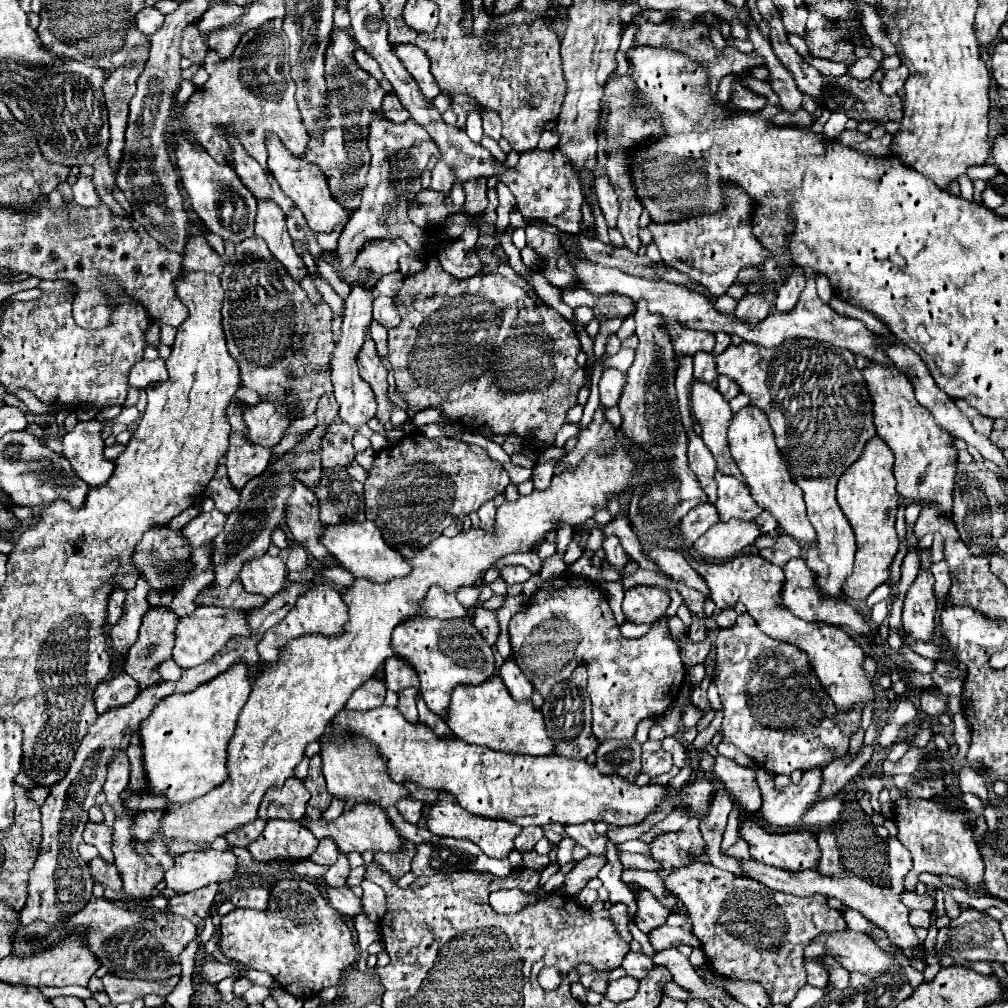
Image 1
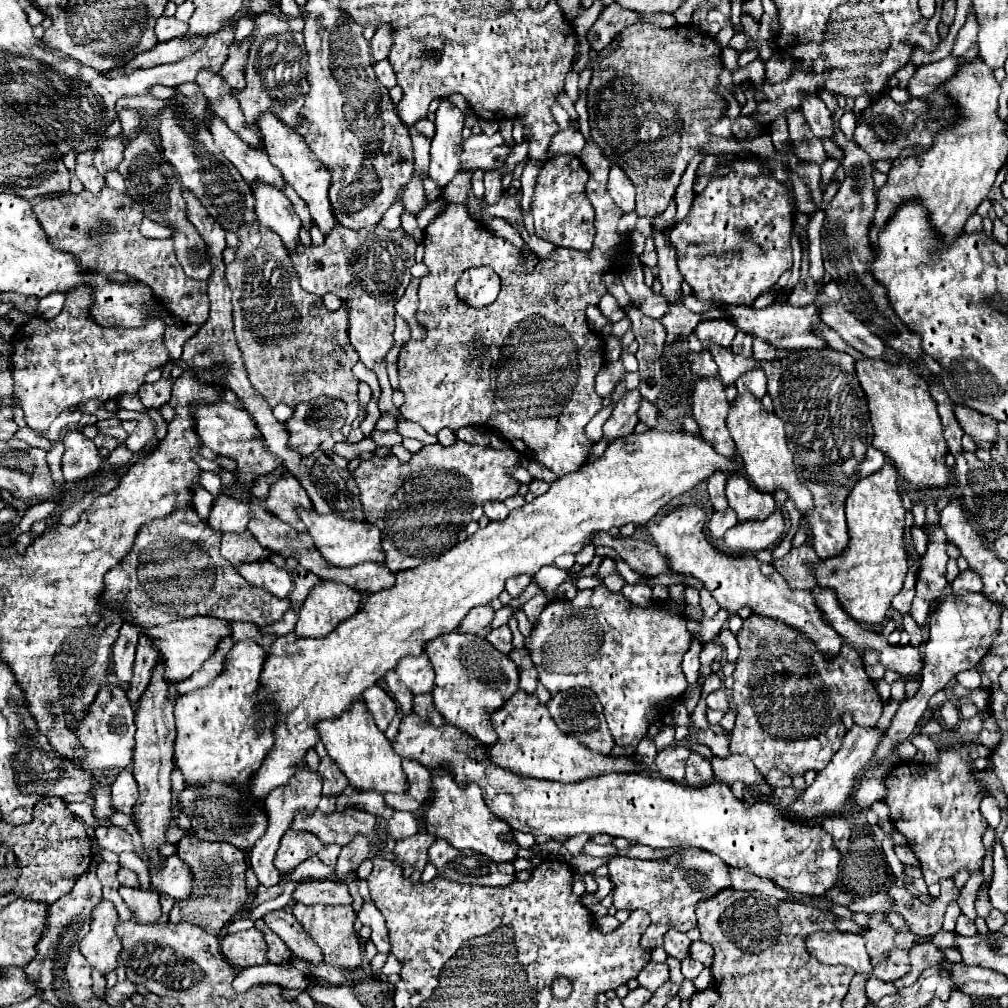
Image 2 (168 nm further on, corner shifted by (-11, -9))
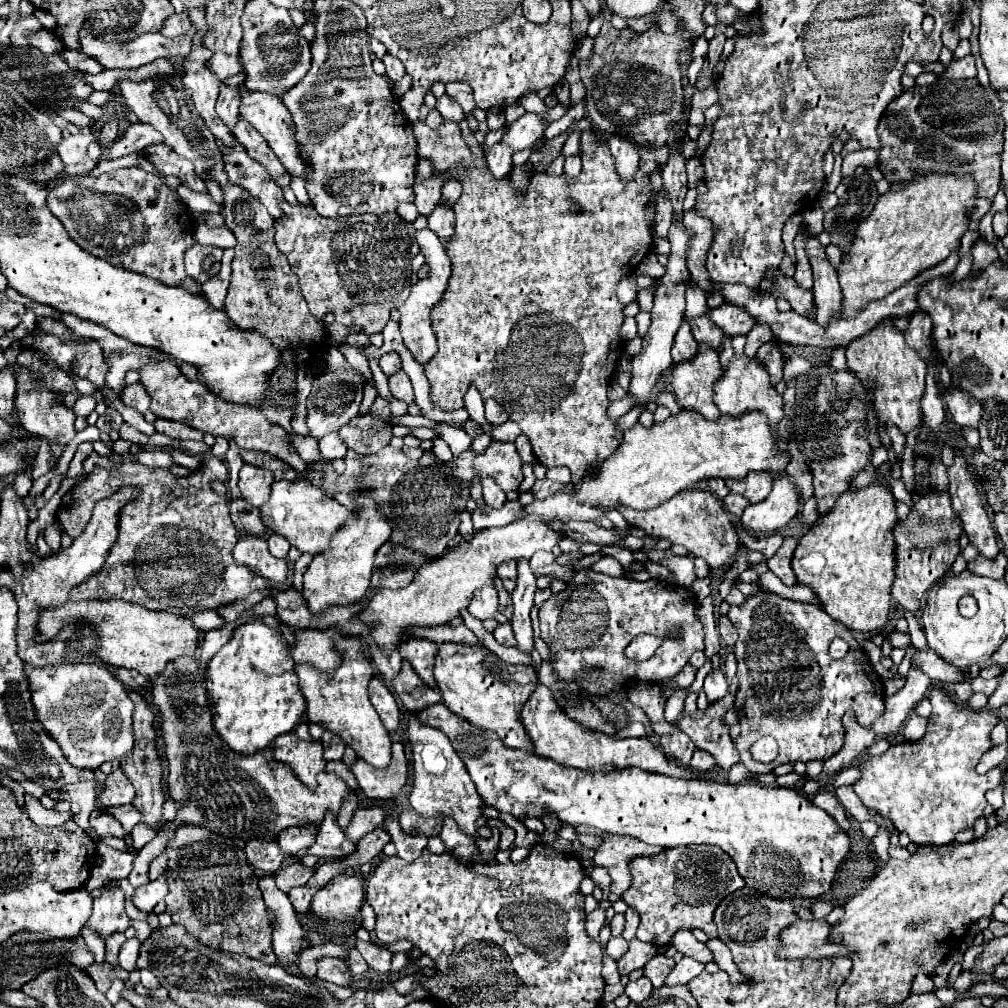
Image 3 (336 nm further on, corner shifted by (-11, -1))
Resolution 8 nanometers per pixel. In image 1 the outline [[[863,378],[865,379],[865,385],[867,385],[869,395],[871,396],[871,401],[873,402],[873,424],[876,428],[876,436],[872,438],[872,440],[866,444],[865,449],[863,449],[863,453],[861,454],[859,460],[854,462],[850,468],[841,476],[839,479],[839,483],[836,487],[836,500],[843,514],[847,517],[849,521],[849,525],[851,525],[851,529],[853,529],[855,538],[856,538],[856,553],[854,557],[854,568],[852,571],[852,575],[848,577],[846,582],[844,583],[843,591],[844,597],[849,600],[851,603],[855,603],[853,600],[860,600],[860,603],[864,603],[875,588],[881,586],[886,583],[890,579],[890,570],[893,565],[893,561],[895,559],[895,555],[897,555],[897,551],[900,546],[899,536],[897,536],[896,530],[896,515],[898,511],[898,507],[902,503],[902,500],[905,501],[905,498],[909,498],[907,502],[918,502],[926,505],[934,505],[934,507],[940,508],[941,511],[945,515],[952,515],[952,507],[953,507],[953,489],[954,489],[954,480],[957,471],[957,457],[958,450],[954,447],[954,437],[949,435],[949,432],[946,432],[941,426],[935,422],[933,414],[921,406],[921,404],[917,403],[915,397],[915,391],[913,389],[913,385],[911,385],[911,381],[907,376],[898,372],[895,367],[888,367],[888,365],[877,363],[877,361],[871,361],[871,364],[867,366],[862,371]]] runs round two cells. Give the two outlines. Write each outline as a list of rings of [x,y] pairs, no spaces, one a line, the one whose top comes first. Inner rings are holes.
[[[871,361],[871,364],[862,371],[865,385],[867,385],[871,401],[873,402],[873,424],[876,435],[887,444],[894,456],[894,475],[896,492],[901,500],[909,498],[907,502],[918,502],[934,505],[940,508],[945,515],[952,515],[954,480],[957,471],[958,450],[954,447],[954,437],[949,435],[935,422],[933,414],[917,403],[915,391],[907,376],[898,372],[895,367]]]
[[[877,435],[866,444],[859,460],[841,476],[836,487],[836,500],[843,514],[847,517],[851,529],[856,538],[856,553],[852,575],[844,583],[844,597],[851,603],[860,600],[864,603],[875,588],[886,583],[890,579],[890,570],[900,546],[899,536],[896,530],[896,515],[898,507],[902,503],[900,495],[896,492],[896,479],[894,475],[894,456],[889,446]]]

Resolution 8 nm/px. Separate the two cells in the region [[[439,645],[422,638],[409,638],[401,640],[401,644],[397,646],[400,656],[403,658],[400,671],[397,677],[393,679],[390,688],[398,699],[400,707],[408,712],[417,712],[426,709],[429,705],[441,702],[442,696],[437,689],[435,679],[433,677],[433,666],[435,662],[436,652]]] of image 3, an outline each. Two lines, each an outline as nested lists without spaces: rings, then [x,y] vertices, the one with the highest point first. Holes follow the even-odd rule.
[[[409,637],[401,640],[401,644],[397,646],[400,656],[407,659],[421,680],[424,680],[432,688],[436,687],[433,666],[438,648],[437,643],[428,641],[428,639]]]
[[[403,659],[401,669],[391,682],[390,688],[398,699],[400,707],[408,712],[419,713],[429,705],[441,702],[442,699],[439,689],[432,688],[421,680],[407,659]]]

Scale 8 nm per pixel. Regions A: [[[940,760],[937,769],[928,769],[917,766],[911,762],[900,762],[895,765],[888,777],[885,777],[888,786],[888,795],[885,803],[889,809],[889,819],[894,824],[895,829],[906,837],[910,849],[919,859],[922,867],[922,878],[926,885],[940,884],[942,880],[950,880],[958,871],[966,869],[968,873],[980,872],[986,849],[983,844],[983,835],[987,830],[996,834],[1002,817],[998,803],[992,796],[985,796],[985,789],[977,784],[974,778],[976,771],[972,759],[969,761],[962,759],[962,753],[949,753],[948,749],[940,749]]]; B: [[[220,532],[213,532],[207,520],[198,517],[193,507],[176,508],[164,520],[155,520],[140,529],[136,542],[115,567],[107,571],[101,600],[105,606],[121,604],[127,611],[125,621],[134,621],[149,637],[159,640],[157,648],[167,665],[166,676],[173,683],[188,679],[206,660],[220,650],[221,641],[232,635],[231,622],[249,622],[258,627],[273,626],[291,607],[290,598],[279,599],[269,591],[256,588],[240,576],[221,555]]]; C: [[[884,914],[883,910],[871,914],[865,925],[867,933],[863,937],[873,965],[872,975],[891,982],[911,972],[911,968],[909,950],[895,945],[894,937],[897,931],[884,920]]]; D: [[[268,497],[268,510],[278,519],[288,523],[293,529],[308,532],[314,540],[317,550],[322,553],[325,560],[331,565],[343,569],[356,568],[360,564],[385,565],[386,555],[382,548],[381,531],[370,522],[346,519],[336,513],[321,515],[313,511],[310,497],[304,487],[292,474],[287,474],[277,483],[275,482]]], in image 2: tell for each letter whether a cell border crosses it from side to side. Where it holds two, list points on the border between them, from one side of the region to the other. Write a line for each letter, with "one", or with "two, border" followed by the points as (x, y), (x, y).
A: two, border (984, 795), (981, 798), (979, 810), (989, 829)
B: two, border (231, 621), (216, 616), (196, 615), (179, 618), (163, 625), (147, 627), (144, 630)
C: one
D: two, border (312, 510), (301, 507), (298, 510), (298, 514), (307, 531)

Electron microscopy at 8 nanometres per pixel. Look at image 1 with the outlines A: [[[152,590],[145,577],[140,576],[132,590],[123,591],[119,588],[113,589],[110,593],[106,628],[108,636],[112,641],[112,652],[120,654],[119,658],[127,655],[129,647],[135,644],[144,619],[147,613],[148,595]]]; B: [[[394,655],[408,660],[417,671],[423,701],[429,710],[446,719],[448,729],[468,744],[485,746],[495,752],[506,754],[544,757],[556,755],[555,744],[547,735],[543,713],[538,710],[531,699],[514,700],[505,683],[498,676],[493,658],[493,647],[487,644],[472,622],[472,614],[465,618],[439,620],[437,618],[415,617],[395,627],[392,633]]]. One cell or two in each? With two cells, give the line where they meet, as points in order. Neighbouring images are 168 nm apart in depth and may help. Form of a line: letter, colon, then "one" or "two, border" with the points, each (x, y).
A: two, border (127, 591), (121, 615), (117, 622), (108, 630)
B: two, border (497, 675), (492, 675), (476, 685), (460, 684), (455, 687), (450, 696), (446, 718)

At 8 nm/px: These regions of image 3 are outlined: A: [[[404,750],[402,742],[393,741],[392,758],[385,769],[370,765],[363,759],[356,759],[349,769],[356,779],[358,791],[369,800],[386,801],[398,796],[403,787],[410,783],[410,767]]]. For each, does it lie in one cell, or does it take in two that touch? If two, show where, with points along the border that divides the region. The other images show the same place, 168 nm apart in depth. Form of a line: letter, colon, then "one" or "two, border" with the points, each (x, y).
A: one

